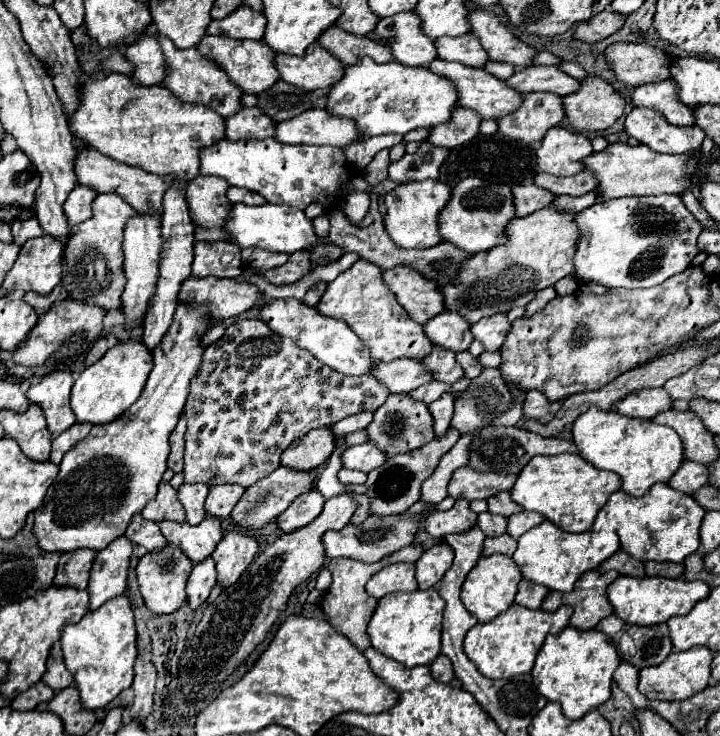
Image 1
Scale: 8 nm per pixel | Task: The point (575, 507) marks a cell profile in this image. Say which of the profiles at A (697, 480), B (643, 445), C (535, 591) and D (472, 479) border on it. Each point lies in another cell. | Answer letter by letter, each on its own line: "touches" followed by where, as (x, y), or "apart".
A: apart
B: touches (601, 469)
C: apart
D: touches (513, 482)

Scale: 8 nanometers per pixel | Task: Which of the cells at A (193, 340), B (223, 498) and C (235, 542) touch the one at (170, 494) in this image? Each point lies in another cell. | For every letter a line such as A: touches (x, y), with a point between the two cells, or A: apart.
A: touches (153, 498)
B: apart
C: apart

